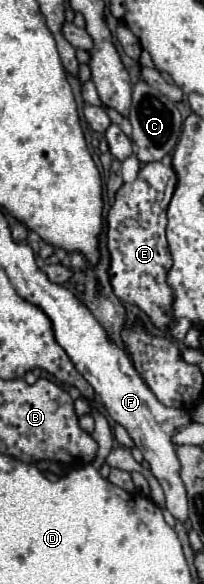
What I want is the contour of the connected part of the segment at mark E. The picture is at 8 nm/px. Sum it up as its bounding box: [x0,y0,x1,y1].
[106,162,178,332]

